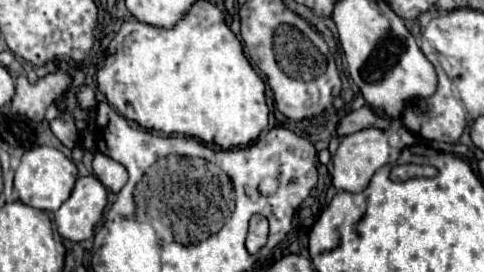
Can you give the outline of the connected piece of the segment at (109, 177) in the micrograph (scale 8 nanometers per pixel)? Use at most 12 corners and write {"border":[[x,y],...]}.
{"border":[[101,151],[93,157],[97,179],[111,191],[119,191],[129,173]]}

